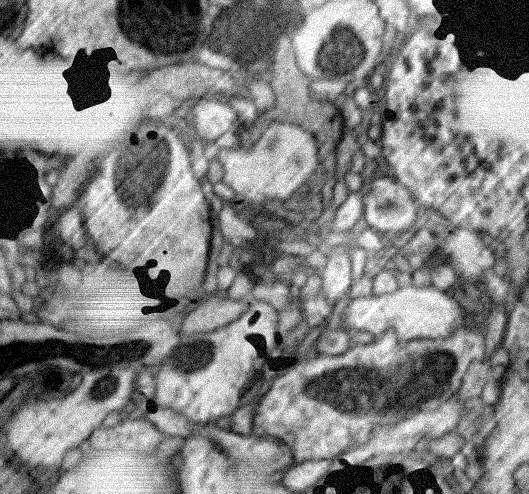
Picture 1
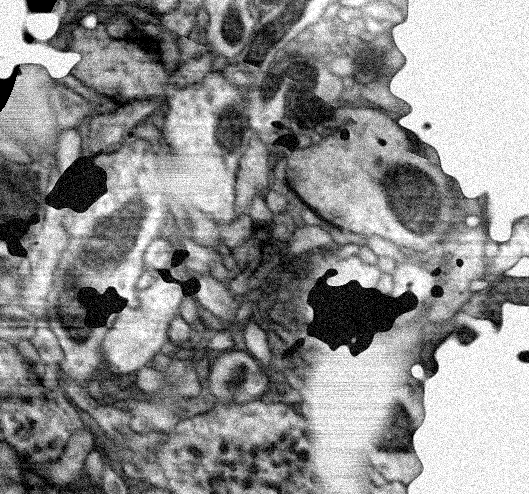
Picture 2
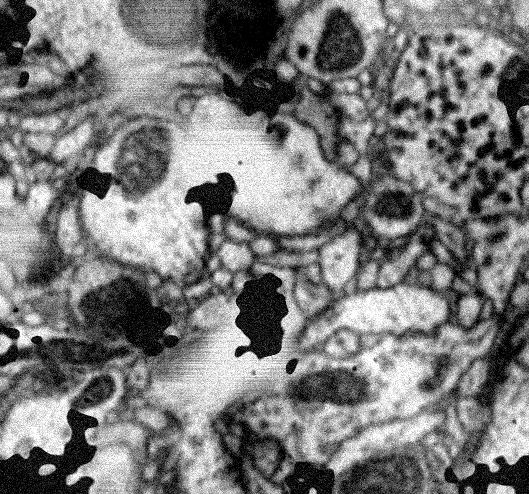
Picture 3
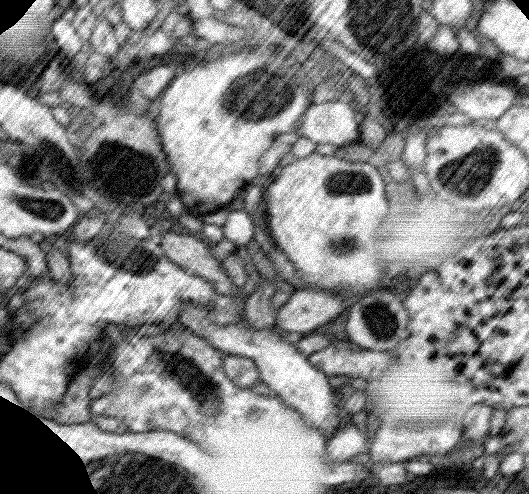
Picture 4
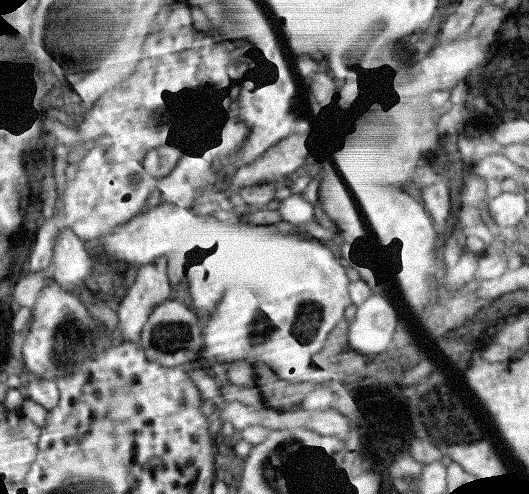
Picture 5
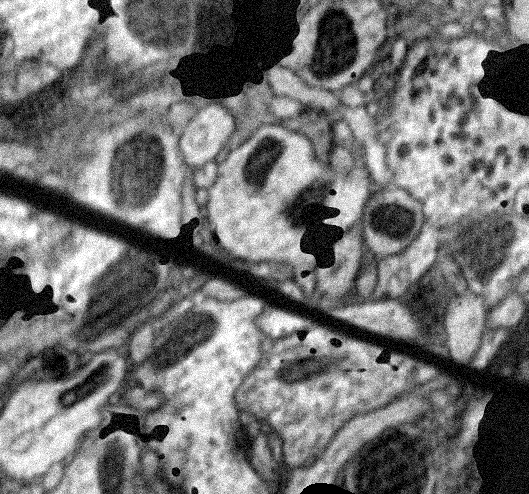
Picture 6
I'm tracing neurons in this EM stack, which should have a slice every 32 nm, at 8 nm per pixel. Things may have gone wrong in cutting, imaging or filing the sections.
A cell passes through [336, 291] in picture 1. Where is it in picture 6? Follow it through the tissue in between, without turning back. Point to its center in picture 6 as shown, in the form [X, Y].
[337, 271]

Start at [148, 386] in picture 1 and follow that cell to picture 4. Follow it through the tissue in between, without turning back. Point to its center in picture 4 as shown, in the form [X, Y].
[88, 228]

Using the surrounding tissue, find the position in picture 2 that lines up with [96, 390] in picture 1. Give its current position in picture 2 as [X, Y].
[234, 22]

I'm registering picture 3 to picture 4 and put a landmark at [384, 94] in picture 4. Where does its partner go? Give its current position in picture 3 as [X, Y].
[223, 57]

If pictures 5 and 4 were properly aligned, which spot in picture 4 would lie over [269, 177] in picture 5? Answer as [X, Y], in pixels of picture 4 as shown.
[216, 262]

